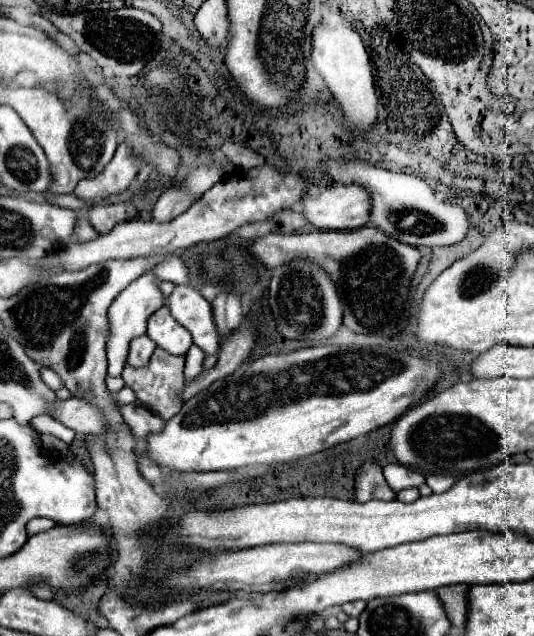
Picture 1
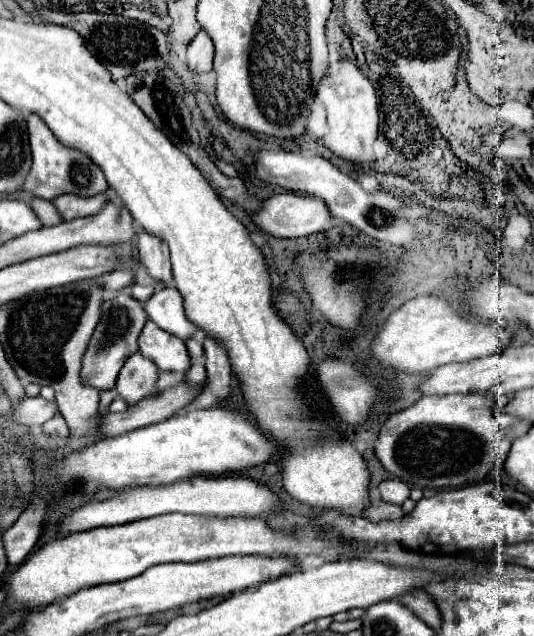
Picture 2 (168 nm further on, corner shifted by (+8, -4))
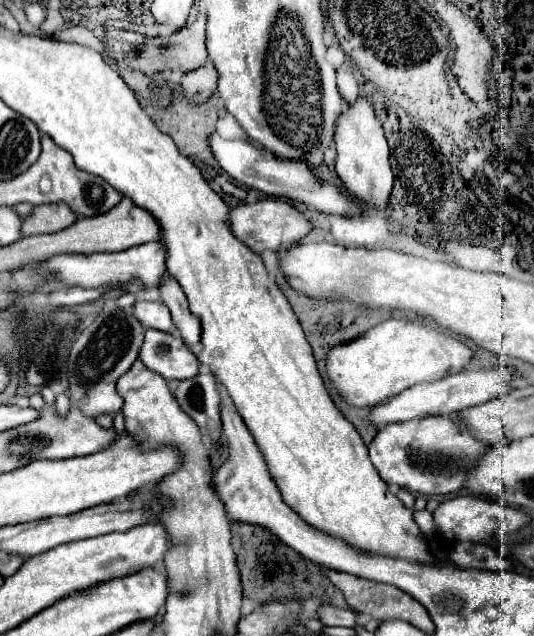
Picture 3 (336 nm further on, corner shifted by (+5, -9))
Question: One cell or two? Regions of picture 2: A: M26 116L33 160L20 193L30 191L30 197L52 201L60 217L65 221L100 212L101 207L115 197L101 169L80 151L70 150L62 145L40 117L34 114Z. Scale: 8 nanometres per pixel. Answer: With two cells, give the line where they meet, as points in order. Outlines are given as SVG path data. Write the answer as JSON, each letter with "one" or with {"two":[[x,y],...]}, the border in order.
{"A":{"two":[[109,190],[91,197],[84,197],[73,193],[62,193],[51,200]]}}

